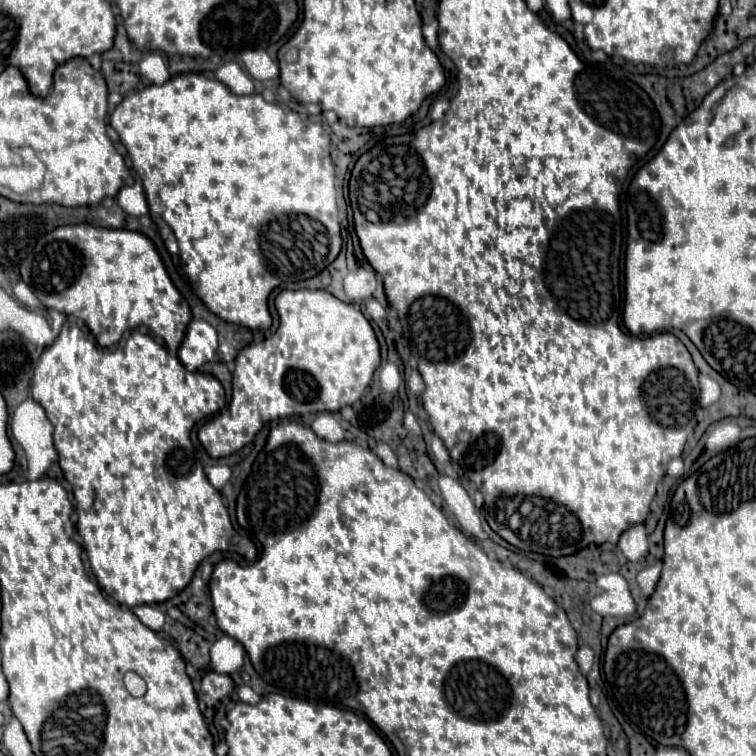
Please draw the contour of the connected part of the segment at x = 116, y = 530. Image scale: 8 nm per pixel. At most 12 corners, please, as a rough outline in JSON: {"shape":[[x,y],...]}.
{"shape":[[132,332],[34,368],[78,534],[118,604],[255,545],[194,456],[225,406]]}

